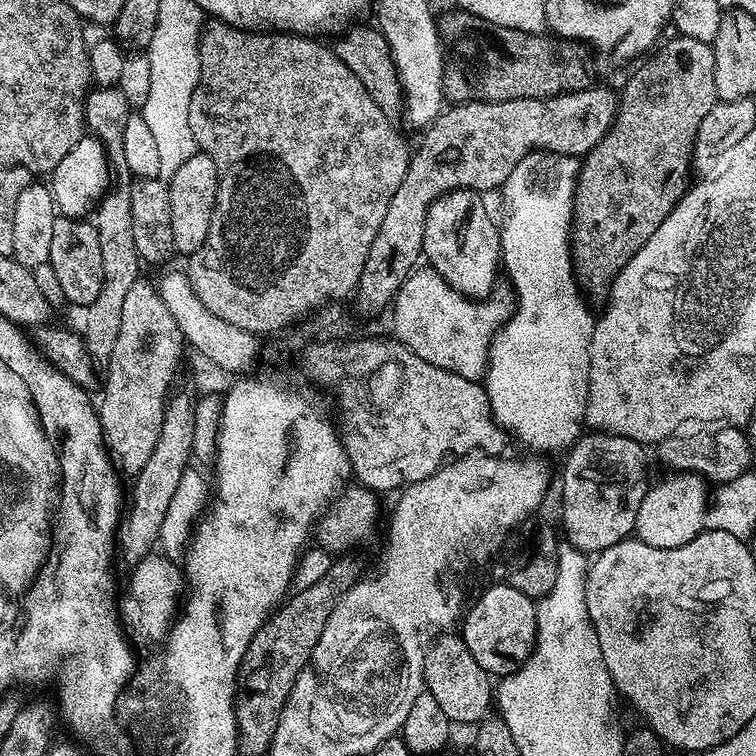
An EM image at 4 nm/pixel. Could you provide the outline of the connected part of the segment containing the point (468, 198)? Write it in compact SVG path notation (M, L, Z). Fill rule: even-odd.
M459 188L436 199L428 207L428 213L424 219L423 259L452 289L475 301L483 300L492 293L498 280L496 268L498 272L502 264L500 234L497 225L495 223L492 225L492 220L488 217L488 208L484 205L484 200L485 197L479 192L472 192L469 188Z

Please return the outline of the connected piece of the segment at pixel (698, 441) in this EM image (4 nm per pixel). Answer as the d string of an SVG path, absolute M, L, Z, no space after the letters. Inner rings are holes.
M721 425L715 431L708 428L696 428L693 430L696 431L690 434L684 432L670 435L655 445L654 452L656 452L656 456L661 464L668 468L667 471L678 474L682 472L694 473L703 477L705 481L719 486L726 482L734 481L734 479L739 478L740 475L747 473L751 469L750 464L752 462L752 456L754 456L754 450L749 446L747 433L743 429Z

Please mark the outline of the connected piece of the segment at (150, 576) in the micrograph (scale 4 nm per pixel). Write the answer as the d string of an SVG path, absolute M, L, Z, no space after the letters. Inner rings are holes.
M162 552L148 553L133 565L128 582L128 590L121 597L118 611L123 625L131 632L131 635L140 640L150 638L161 639L167 635L172 621L178 612L178 605L184 586L184 579L176 563L170 556Z

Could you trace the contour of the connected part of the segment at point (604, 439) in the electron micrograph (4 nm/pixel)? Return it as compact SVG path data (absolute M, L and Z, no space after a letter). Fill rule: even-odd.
M597 431L581 435L567 449L563 457L564 485L560 488L560 516L564 519L564 532L571 547L585 554L599 554L633 535L638 506L642 506L646 491L644 452L645 445L630 438Z

